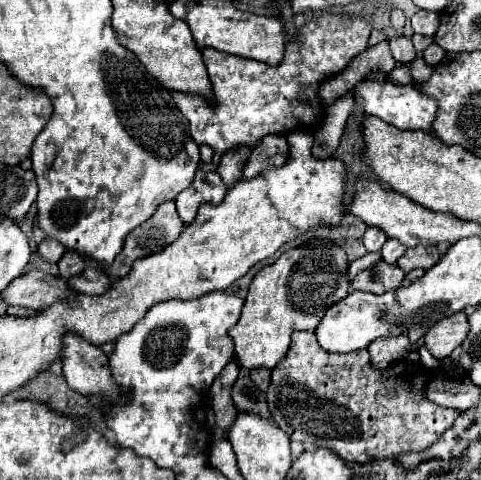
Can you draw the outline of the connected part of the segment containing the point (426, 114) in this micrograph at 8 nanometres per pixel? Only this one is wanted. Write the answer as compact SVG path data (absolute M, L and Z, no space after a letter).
M371 80L359 82L355 86L355 100L361 102L365 114L377 116L377 118L385 120L387 124L393 124L395 128L401 128L401 130L431 132L435 110L437 110L437 104L433 102L433 98L427 98L417 88L413 88L413 86L395 86L391 82L371 82Z

